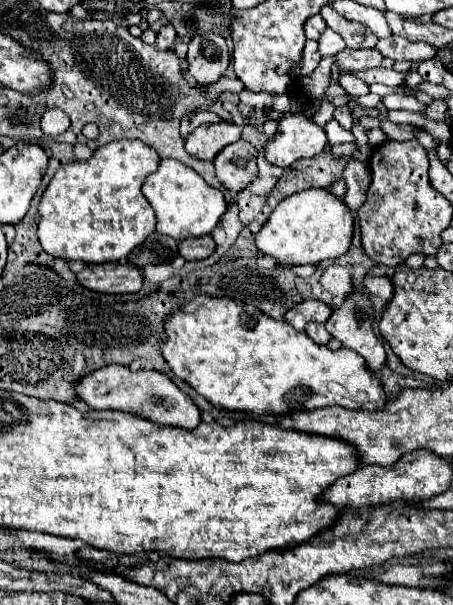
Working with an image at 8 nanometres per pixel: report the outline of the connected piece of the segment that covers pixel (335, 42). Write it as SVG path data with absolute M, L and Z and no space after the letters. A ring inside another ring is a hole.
M326 29L326 33L322 33L322 37L320 37L320 41L318 41L318 51L320 51L320 55L328 55L328 57L332 57L332 55L336 55L342 47L346 47L346 43L342 41L342 37L336 33L336 31L332 31L332 29Z

